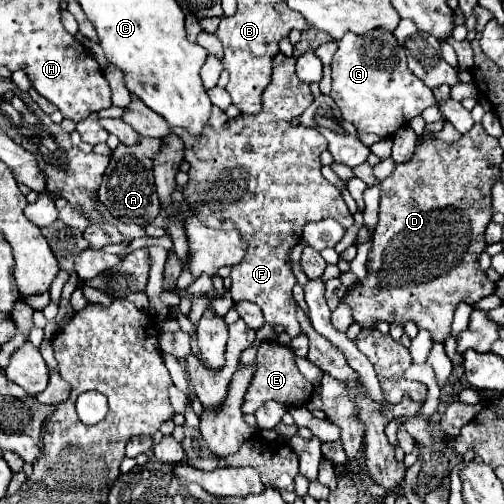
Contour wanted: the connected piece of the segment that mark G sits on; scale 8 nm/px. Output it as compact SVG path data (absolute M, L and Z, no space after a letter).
M372 29L366 35L346 33L338 41L338 51L334 53L332 61L332 91L330 97L342 111L342 117L350 121L362 133L376 133L382 137L390 137L396 129L408 125L416 115L420 115L426 107L436 105L432 91L418 79L406 65L406 51L398 45L396 37L384 29Z

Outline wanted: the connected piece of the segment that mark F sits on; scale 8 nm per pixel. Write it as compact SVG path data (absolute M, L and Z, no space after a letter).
M282 53L274 59L274 73L272 81L262 95L262 111L256 115L238 115L236 119L228 119L224 111L212 107L212 115L204 127L202 135L190 135L188 131L174 127L172 131L184 141L186 161L190 163L190 181L186 185L186 201L192 213L210 227L216 229L240 229L244 239L248 241L248 253L240 265L234 265L230 271L232 279L232 299L238 301L252 301L256 303L266 323L270 325L284 325L290 337L300 333L296 313L294 313L294 299L292 287L296 285L296 275L290 267L290 251L300 243L302 229L310 221L334 219L346 231L354 225L354 217L348 211L340 191L322 177L320 173L320 153L326 149L326 141L316 129L308 129L302 125L294 125L292 121L312 103L312 93L306 83L302 83L294 73L294 57L284 57Z

